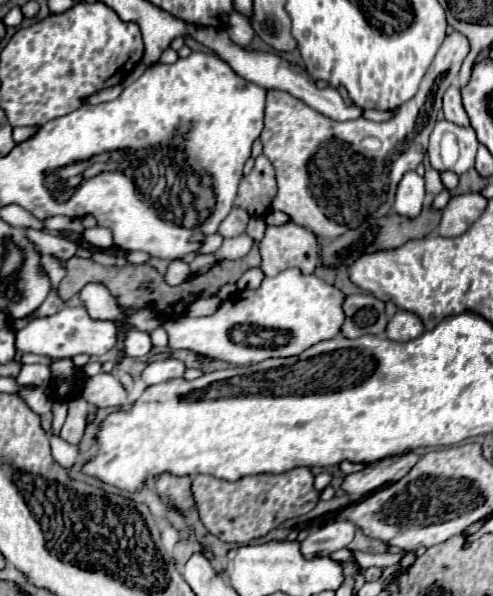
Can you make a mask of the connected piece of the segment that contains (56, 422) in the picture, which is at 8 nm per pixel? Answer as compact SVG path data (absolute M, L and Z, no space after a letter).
M55 401L55 413L53 413L53 433L59 433L63 423L65 423L65 415L67 415L67 403L65 401Z

